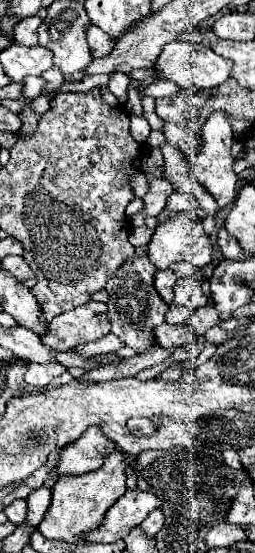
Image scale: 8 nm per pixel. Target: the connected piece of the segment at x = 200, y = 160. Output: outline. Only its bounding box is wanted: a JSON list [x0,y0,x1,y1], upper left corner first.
[191,114,239,208]

